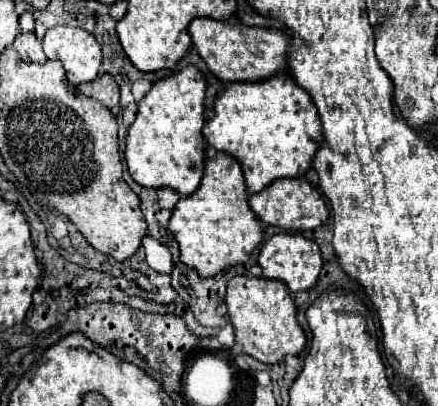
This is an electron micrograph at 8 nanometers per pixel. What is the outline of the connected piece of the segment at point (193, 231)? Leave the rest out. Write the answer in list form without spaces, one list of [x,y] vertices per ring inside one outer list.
[[[217,152],[213,158],[205,158],[203,178],[195,194],[183,196],[173,208],[169,232],[179,244],[181,262],[197,270],[201,278],[211,278],[229,266],[245,264],[251,252],[261,244],[261,222],[249,208],[247,196],[249,192],[237,160],[225,152]]]

